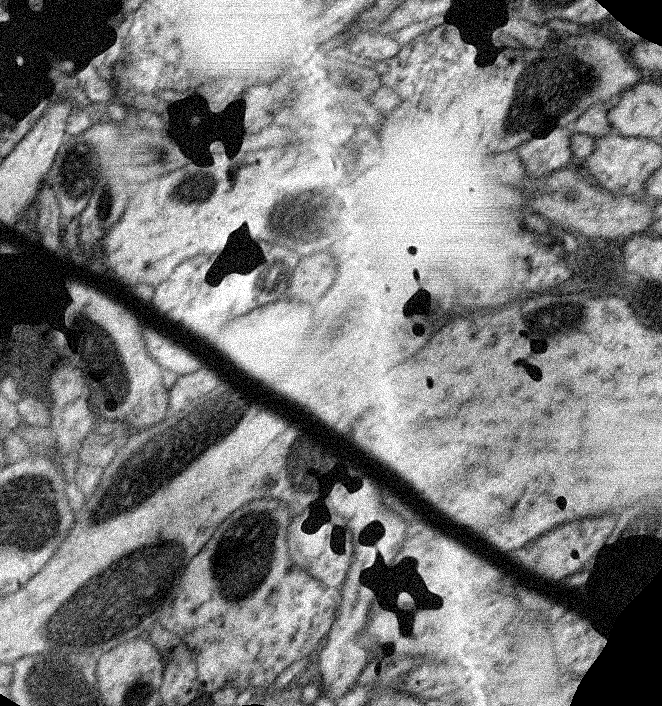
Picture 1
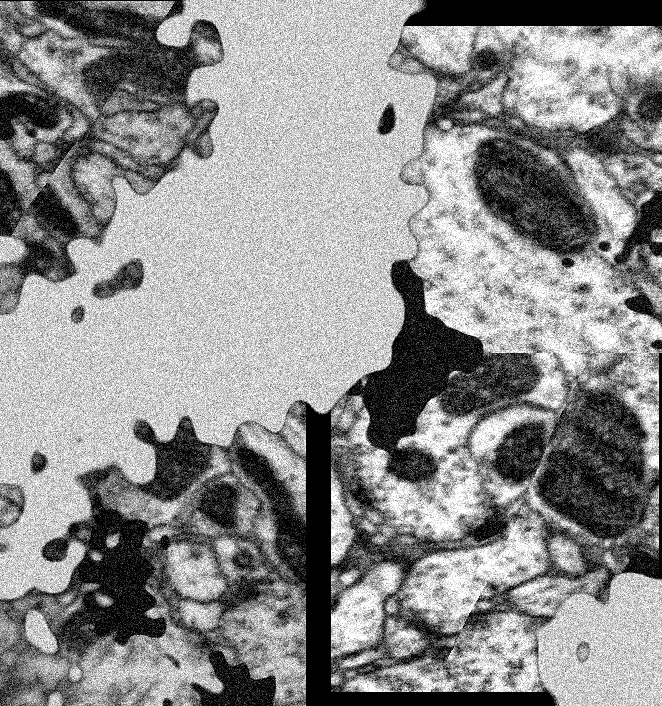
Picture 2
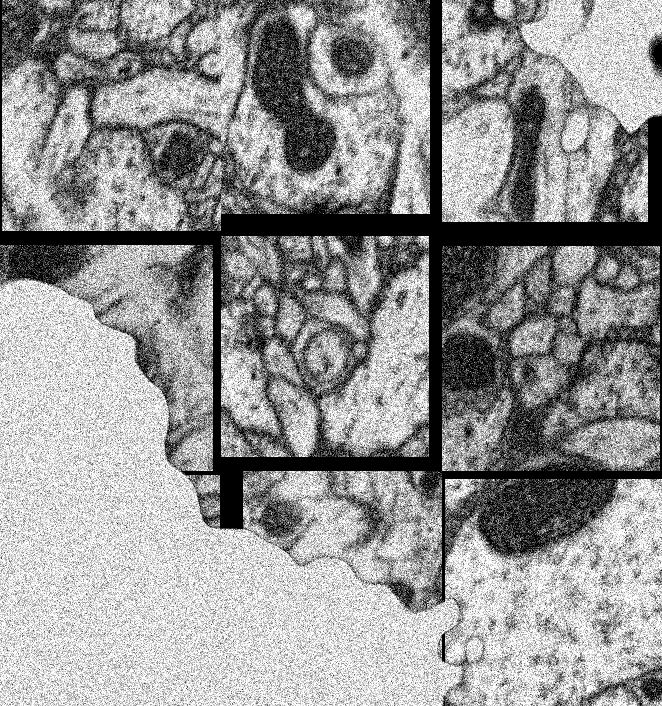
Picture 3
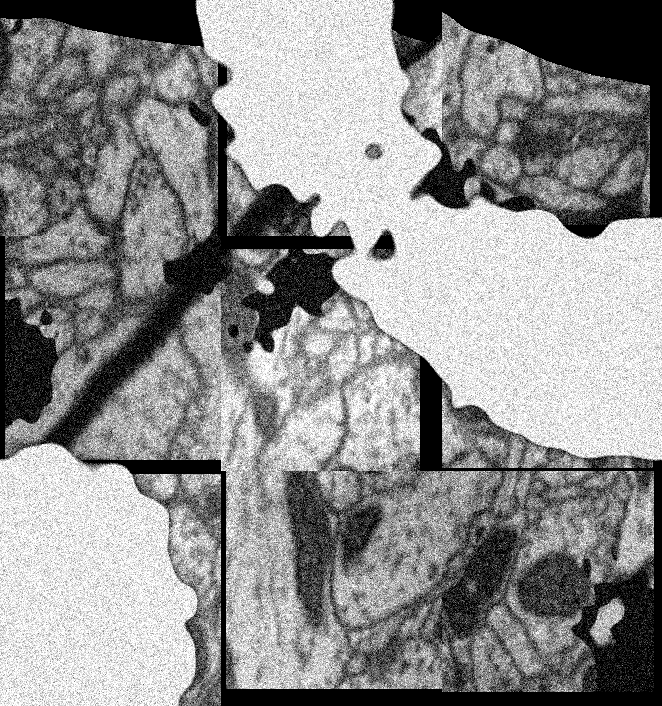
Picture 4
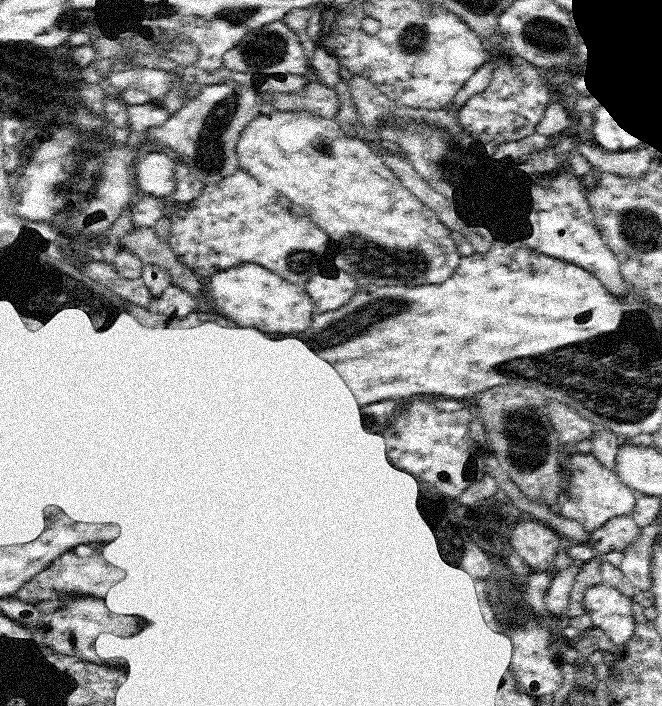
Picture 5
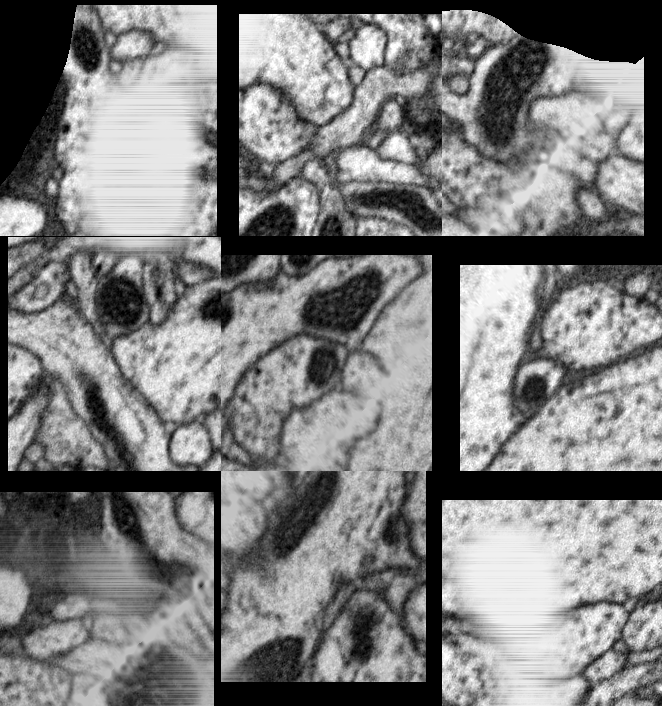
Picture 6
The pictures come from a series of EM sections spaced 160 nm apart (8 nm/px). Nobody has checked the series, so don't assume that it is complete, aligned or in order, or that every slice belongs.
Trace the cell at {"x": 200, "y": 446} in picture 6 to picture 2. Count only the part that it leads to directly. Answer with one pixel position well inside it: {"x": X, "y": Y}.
{"x": 193, "y": 569}

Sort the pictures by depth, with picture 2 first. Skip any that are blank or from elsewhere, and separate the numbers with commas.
2, 3, 4, 5, 1, 6

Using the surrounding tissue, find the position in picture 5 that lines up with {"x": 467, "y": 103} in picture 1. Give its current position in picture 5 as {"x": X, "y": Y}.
{"x": 542, "y": 319}

